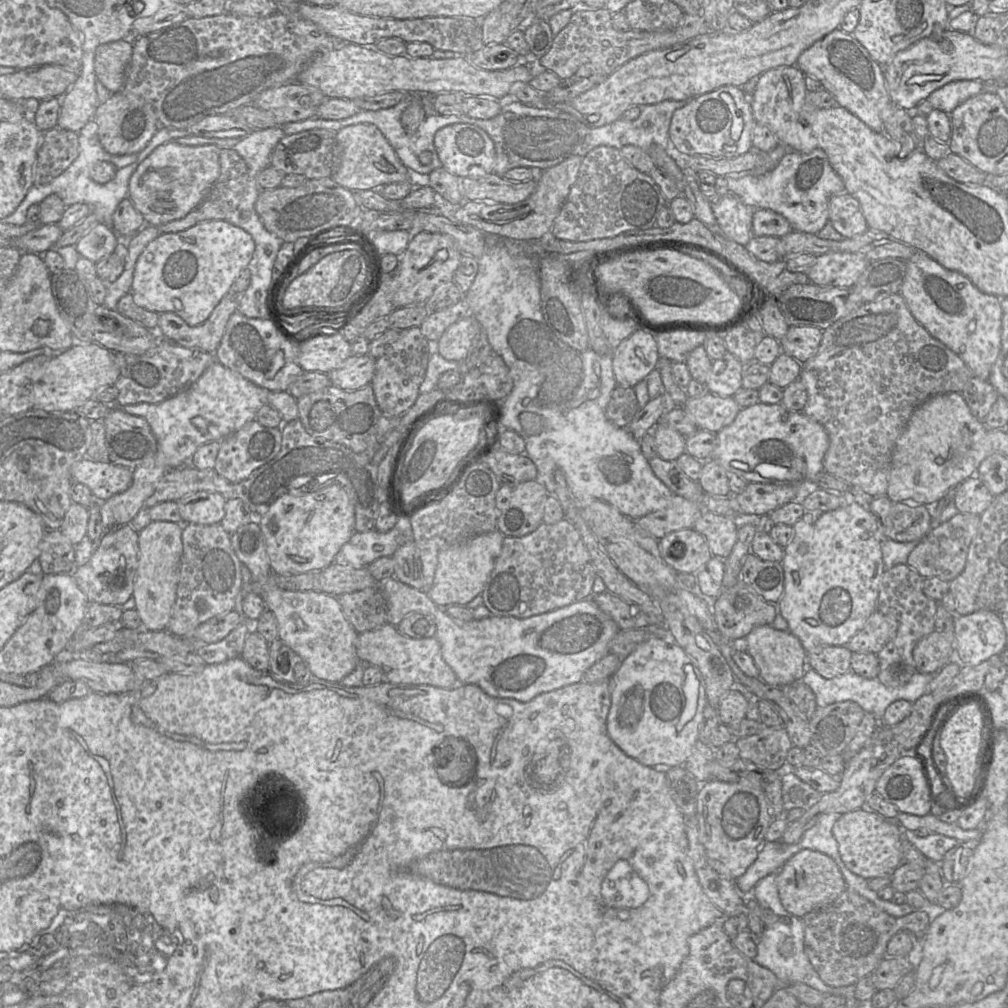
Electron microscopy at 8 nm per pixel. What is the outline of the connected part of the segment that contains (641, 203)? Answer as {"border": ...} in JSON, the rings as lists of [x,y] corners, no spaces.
{"border":[[[601,145],[583,157],[577,179],[550,234],[560,240],[584,242],[650,229],[657,227],[658,215],[668,203],[649,174],[634,168],[620,150]]]}

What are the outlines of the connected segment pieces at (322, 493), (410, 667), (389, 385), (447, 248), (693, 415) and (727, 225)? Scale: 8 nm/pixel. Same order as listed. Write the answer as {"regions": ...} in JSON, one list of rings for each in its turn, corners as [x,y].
{"regions":[[[[331,484],[316,492],[300,496],[280,496],[262,515],[256,519],[265,539],[265,549],[271,566],[271,573],[297,575],[305,572],[319,572],[334,562],[340,548],[355,532],[354,506],[348,494],[339,484]]],[[[385,623],[376,629],[359,633],[356,641],[359,663],[373,665],[384,673],[384,681],[396,684],[426,684],[444,689],[458,685],[458,679],[444,661],[436,637],[414,639],[401,634],[397,627]]],[[[417,326],[400,330],[399,338],[388,347],[384,355],[376,359],[371,381],[378,407],[387,417],[396,417],[406,412],[419,396],[429,357],[437,352],[437,341],[429,341]]],[[[420,231],[412,236],[404,252],[397,255],[398,266],[391,274],[394,310],[425,302],[440,283],[453,281],[462,255],[457,242],[448,234]]],[[[709,391],[701,397],[687,397],[682,407],[699,430],[713,433],[730,425],[741,410],[734,397],[720,397]]],[[[736,195],[726,196],[711,204],[717,225],[728,239],[745,246],[753,237],[752,219],[756,208],[745,205]]]]}

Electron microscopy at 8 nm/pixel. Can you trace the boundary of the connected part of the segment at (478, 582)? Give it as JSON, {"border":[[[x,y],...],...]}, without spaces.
{"border":[[[496,529],[440,550],[433,585],[427,592],[430,599],[439,607],[450,605],[465,607],[473,598],[481,595],[484,585],[501,553],[504,537]]]}

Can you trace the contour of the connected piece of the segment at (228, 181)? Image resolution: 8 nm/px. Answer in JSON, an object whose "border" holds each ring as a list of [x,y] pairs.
{"border":[[[233,148],[220,150],[220,175],[207,197],[184,218],[158,226],[161,234],[184,231],[198,223],[210,220],[223,220],[229,212],[237,209],[248,182],[248,167],[243,158]]]}

